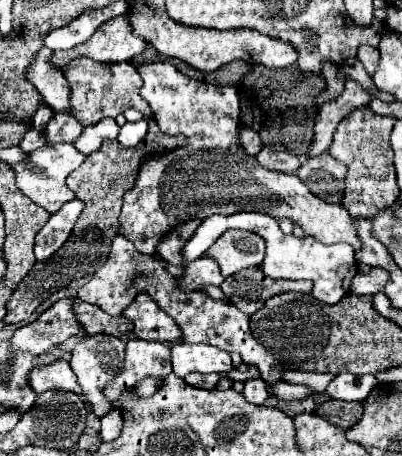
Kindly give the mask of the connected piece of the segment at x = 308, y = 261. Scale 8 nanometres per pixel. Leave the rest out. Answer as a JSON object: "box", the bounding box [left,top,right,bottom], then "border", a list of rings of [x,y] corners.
{"box":[184,213,358,305],"border":[[[236,213],[236,215],[212,215],[208,217],[194,233],[194,237],[184,245],[184,259],[190,263],[204,255],[208,247],[228,229],[248,229],[264,237],[266,241],[266,259],[262,263],[262,271],[272,279],[310,279],[314,283],[312,295],[328,305],[338,303],[348,291],[350,281],[358,271],[354,251],[348,247],[348,243],[336,243],[336,245],[324,245],[312,237],[296,239],[294,235],[284,235],[278,227],[278,221],[274,217],[262,215],[262,213]]]}

